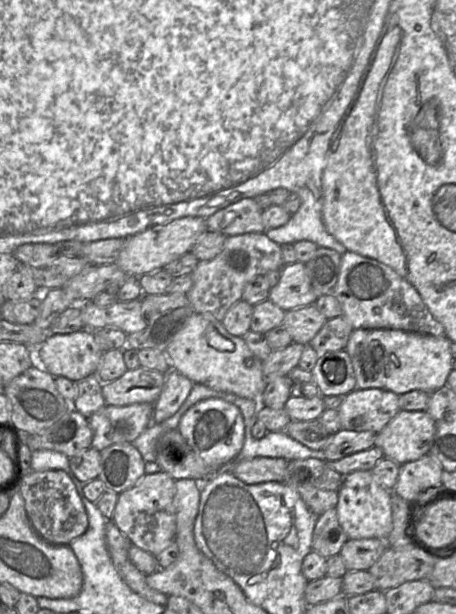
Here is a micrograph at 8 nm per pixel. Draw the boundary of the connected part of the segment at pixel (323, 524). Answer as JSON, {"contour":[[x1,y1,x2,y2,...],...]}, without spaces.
{"contour":[[336,507,318,516,312,536,312,550,324,558,340,553,348,540,339,524]]}

